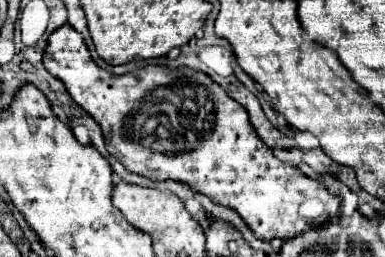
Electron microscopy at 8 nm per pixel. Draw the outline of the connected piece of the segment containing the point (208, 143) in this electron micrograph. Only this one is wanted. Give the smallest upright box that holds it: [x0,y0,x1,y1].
[43,25,341,241]

